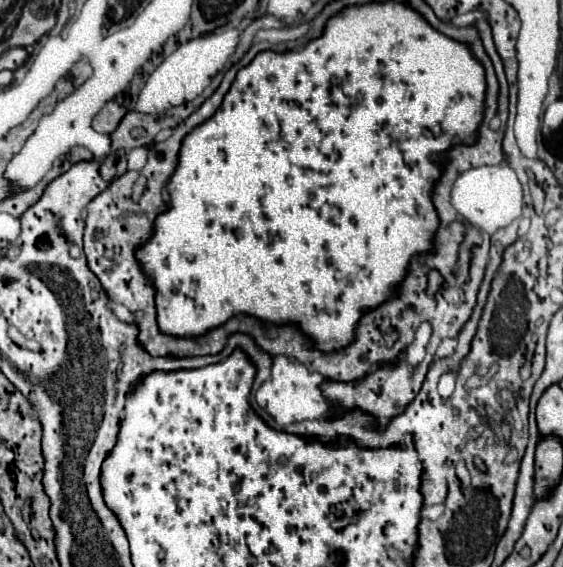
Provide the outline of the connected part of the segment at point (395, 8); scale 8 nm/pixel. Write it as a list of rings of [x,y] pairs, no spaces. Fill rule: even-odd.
[[[386,1],[384,5],[368,3],[360,7],[346,7],[340,15],[328,21],[324,35],[310,41],[300,53],[258,53],[250,65],[238,71],[230,91],[226,93],[226,99],[222,101],[222,107],[214,113],[214,117],[192,131],[196,153],[194,143],[190,143],[192,133],[184,137],[180,163],[168,185],[170,209],[156,217],[152,239],[136,253],[140,265],[152,277],[156,287],[160,331],[174,337],[198,337],[226,323],[234,315],[248,313],[274,325],[298,323],[302,331],[312,337],[314,345],[326,353],[352,343],[364,309],[374,309],[394,295],[396,285],[400,285],[400,281],[406,277],[410,257],[426,251],[432,253],[432,239],[438,227],[438,217],[430,193],[432,185],[442,173],[442,167],[430,159],[430,153],[448,151],[452,147],[452,137],[460,137],[462,143],[476,141],[476,129],[484,111],[484,91],[484,69],[472,57],[470,49],[464,43],[444,37],[432,29],[416,11],[394,1]],[[270,75],[274,75],[276,81],[268,81]]]

